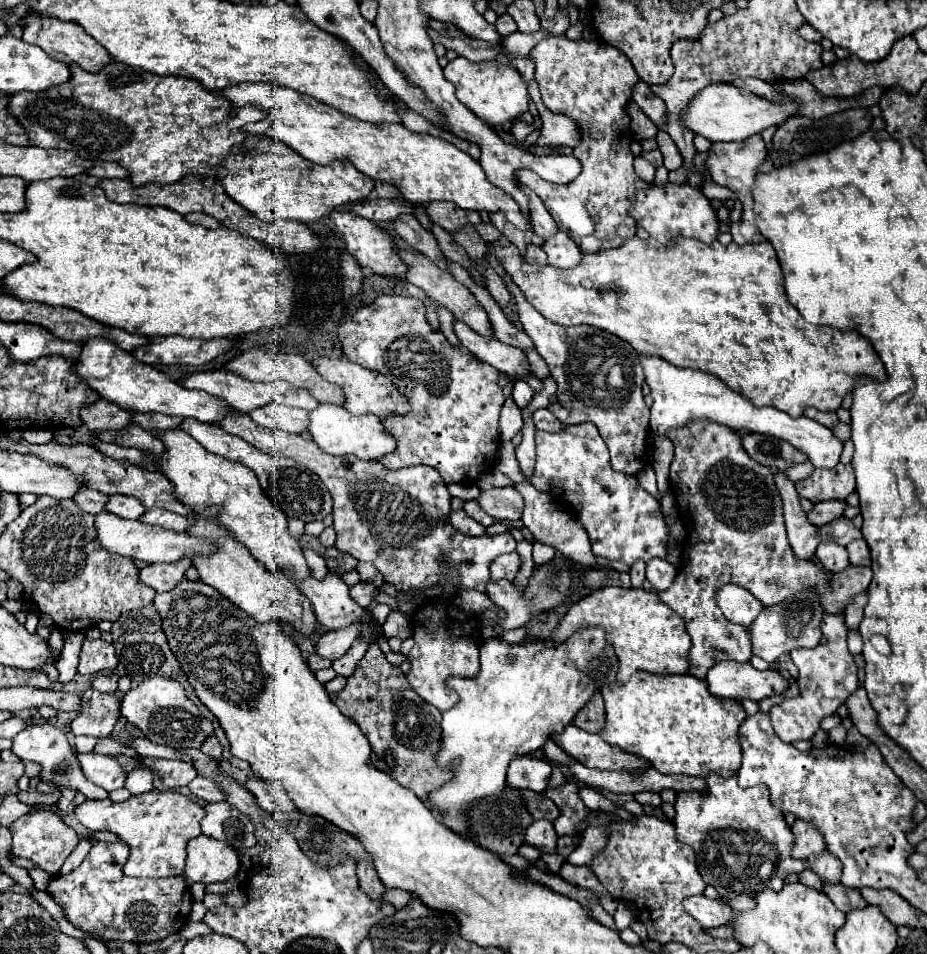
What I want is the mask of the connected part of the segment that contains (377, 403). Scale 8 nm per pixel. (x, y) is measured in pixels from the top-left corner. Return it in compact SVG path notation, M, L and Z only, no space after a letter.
M321 357L315 363L315 369L331 383L337 383L343 389L345 401L343 407L353 413L353 415L363 415L363 413L373 413L373 415L391 415L391 413L405 413L409 409L409 403L405 403L405 397L401 393L397 393L395 385L391 385L391 381L377 373L377 371L369 371L357 363L351 363L349 359L329 359L329 357Z

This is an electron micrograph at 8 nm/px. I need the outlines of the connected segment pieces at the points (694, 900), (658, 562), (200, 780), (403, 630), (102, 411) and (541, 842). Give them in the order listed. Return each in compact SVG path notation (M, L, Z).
M705 895L687 897L683 901L683 907L703 927L721 927L729 921L729 913L725 913L725 909L721 909L721 903L717 899L707 899Z
M651 559L647 563L647 581L653 585L653 589L667 589L675 575L677 569L665 559Z
M195 777L195 779L187 785L187 789L189 789L195 797L199 797L199 799L203 799L203 801L221 801L221 799L225 799L225 795L217 789L217 785L215 785L211 779L205 779L205 777Z
M391 611L387 621L383 623L383 637L399 637L399 639L407 639L413 633L411 621L401 613L401 611Z
M97 401L85 409L81 409L81 419L89 425L93 435L101 431L121 431L133 423L133 415L125 409L117 409L117 405L109 405L109 401Z
M537 819L525 829L525 843L537 847L543 853L553 853L557 845L557 835L553 829L553 823L547 819Z

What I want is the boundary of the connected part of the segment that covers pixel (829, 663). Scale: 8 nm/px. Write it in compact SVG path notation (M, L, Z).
M827 613L823 617L823 635L827 637L825 645L819 643L813 649L793 649L793 653L789 653L791 661L799 669L799 695L793 699L783 699L783 703L773 705L769 711L775 733L787 743L811 739L819 731L823 717L837 713L837 709L847 701L847 697L859 687L857 667L853 663L853 655L847 649L847 627L843 615Z

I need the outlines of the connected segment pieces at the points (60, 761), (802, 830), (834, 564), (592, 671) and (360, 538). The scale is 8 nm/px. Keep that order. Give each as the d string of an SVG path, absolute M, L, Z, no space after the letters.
M49 723L27 725L21 733L15 735L11 751L19 759L29 759L29 761L39 763L43 781L47 781L47 783L55 783L57 787L71 787L75 791L81 791L87 799L105 799L109 795L105 789L101 789L101 787L97 787L97 785L93 785L91 781L85 779L85 775L81 773L81 769L77 765L77 757L71 751L71 747L69 747L69 743L65 739L65 733L57 731L57 727L53 727Z
M797 819L791 827L795 835L795 847L793 847L793 859L809 859L811 855L825 851L823 837L805 821Z
M819 543L817 547L817 559L821 561L821 565L829 571L841 571L845 567L849 567L849 557L847 557L847 549L841 545L833 545L833 543Z
M591 627L581 633L569 637L569 641L557 645L553 641L525 641L523 645L511 645L501 639L485 639L481 645L481 671L473 679L465 677L449 677L447 687L459 693L459 703L451 709L443 711L441 719L441 747L435 755L439 767L451 771L451 779L445 781L437 791L429 793L429 807L437 807L441 811L441 823L451 831L469 837L469 809L479 801L491 795L499 795L507 783L505 773L509 761L513 757L529 755L537 751L553 733L561 733L565 725L571 723L575 713L589 701L589 697L599 689L599 683L615 681L617 673L617 657L607 645L603 629Z
M241 411L225 413L219 427L261 451L291 457L317 473L333 495L333 527L337 531L335 547L353 555L357 561L373 561L395 591L415 585L419 589L443 585L447 581L447 569L437 565L439 557L457 565L459 589L485 591L485 585L491 579L491 561L501 553L515 551L515 539L511 533L469 537L451 527L451 495L435 469L415 465L401 471L389 471L379 461L363 461L353 455L335 457L321 451L311 439L257 425Z

